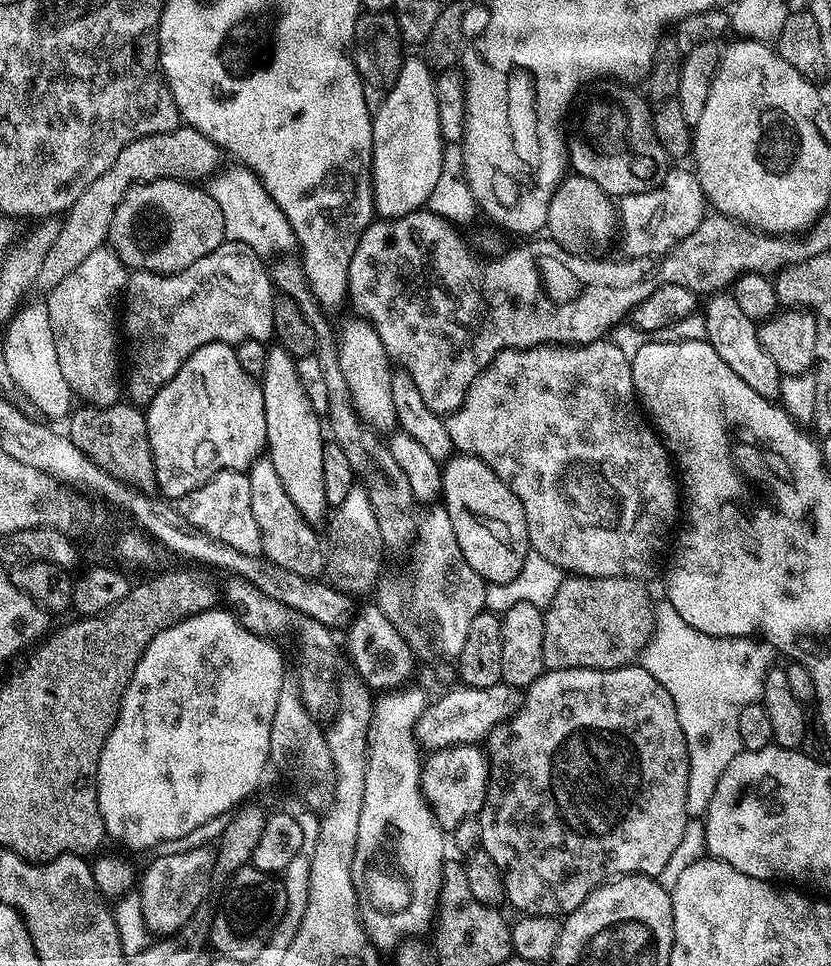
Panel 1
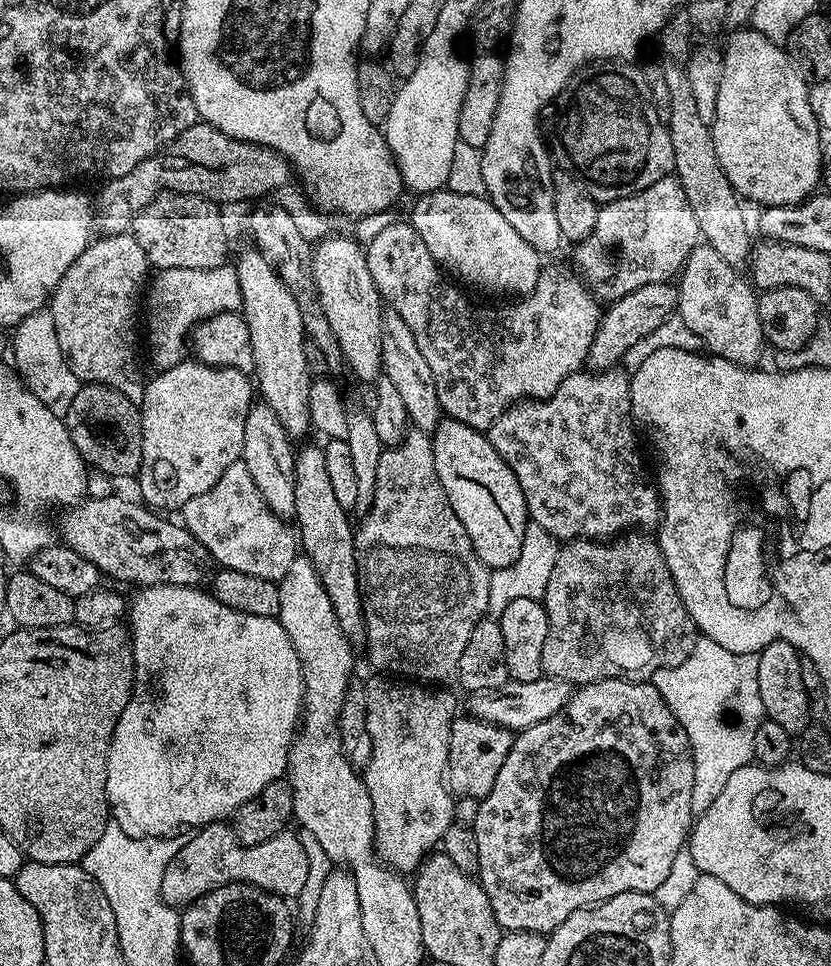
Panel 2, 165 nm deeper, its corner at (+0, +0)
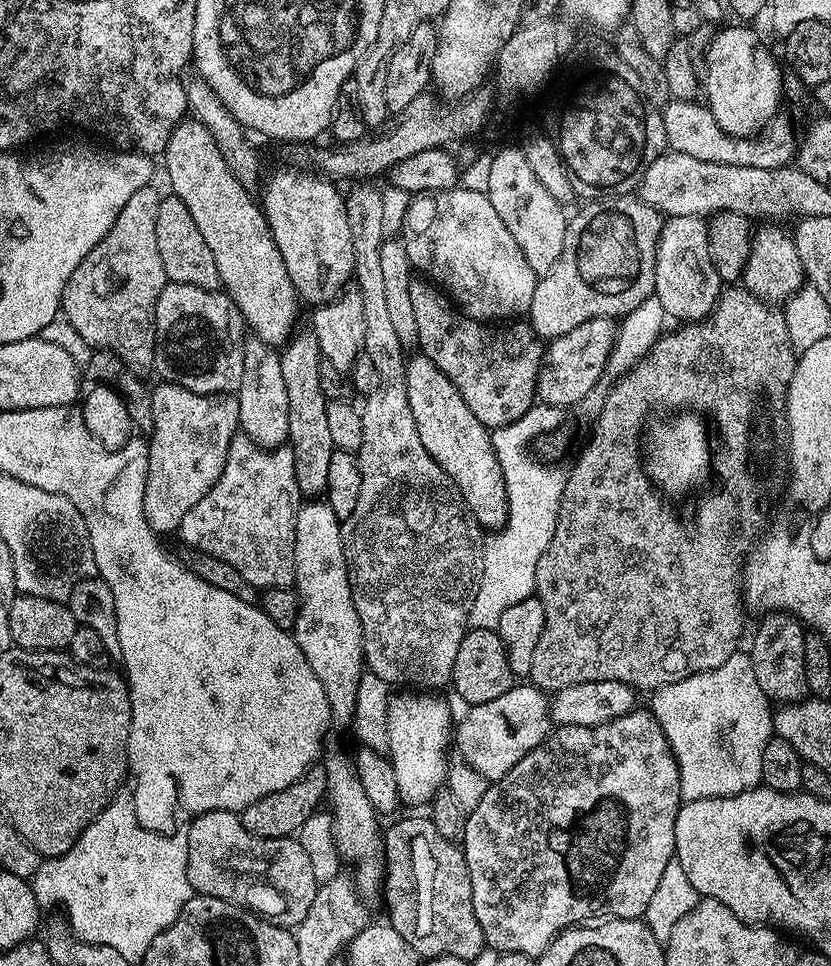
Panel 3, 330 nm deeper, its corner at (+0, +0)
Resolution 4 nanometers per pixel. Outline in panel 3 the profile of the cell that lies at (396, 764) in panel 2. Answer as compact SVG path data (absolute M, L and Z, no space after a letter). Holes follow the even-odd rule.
M400 690L388 701L387 755L394 766L400 799L407 804L427 805L445 787L450 765L450 741L454 723L445 697L428 690Z

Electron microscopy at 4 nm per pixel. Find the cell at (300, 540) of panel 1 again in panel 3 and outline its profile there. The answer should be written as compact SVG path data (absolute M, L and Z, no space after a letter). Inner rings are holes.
M255 338L244 341L243 373L239 389L234 393L240 415L239 431L249 436L259 448L278 448L288 439L288 407L286 385L282 379L280 352L273 345Z

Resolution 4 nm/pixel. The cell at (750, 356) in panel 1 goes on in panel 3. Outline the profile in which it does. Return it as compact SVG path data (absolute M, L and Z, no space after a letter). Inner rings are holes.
M669 216L660 225L660 237L656 243L656 269L654 270L654 295L662 302L665 317L676 319L676 322L705 320L712 314L713 308L720 300L722 281L710 262L708 250L708 226L698 216Z

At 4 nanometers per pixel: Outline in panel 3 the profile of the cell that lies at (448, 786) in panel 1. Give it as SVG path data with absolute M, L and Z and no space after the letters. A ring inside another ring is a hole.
M520 682L491 702L471 705L466 718L455 725L454 748L460 751L457 752L459 759L474 767L489 782L495 782L518 766L530 750L547 740L553 728L549 697L535 684Z

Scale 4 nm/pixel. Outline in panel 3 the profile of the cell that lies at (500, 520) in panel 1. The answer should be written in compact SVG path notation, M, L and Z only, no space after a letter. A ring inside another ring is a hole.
M415 355L407 357L404 373L406 398L410 398L410 414L414 414L418 438L422 438L426 454L430 454L430 458L434 458L434 462L438 462L438 466L450 474L481 529L500 528L508 517L508 499L502 466L498 466L489 429L474 418L474 410L470 410L468 401L462 398L454 382L450 382L450 378L446 378L446 374L442 374L442 370L430 362L430 358Z

